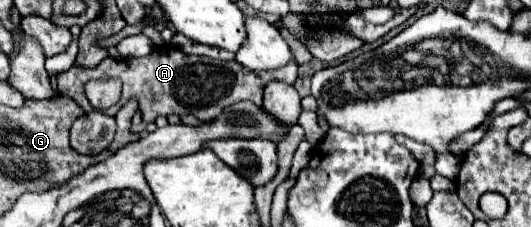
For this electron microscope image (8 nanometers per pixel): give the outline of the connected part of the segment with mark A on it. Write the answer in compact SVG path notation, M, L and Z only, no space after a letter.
M163 45L155 51L151 51L143 59L119 59L117 61L113 57L107 57L93 69L73 63L71 69L57 75L57 87L59 87L61 95L71 97L73 101L77 101L77 105L83 107L85 113L89 113L95 107L87 99L83 99L83 85L91 79L117 77L123 83L123 93L121 93L121 99L117 101L117 105L109 107L105 113L115 115L131 97L135 97L139 101L142 127L145 127L151 121L155 121L155 117L169 115L169 113L175 113L175 115L193 113L199 121L211 121L213 117L217 117L217 113L221 113L221 109L225 109L227 105L233 105L237 101L243 101L243 99L249 99L249 101L261 105L263 87L271 79L295 83L297 69L299 69L299 65L293 59L287 65L273 69L273 71L251 71L251 69L245 69L243 65L239 65L237 61L219 61L219 59L201 57L201 55L185 55L181 49L175 49L173 45Z

